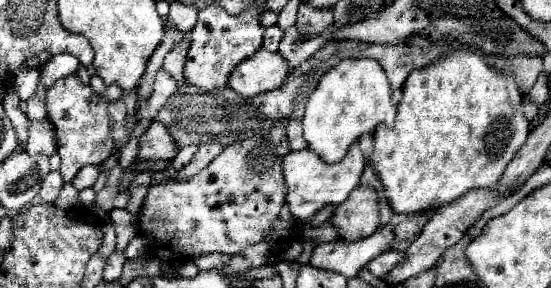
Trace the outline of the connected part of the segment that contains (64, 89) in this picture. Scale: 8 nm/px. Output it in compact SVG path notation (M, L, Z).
M78 76L60 78L48 92L46 92L46 108L50 114L50 122L56 128L58 136L58 154L62 158L60 174L64 182L70 182L76 172L86 164L102 164L112 150L112 136L110 136L110 116L108 116L108 102L102 100L92 92L90 86L82 84Z

